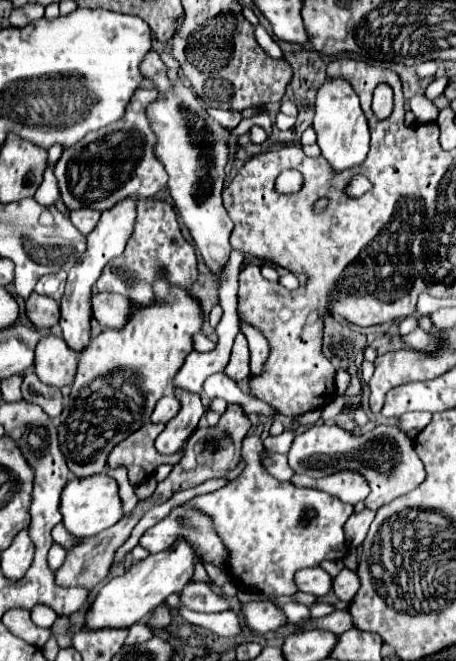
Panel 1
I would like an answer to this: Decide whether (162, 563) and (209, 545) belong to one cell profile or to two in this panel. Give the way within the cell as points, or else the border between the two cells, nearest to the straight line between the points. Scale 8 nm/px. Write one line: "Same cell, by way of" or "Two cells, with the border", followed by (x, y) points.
Two cells, with the border (151, 554), (158, 554), (166, 550), (167, 546), (170, 546), (171, 542), (175, 542), (177, 538), (185, 538), (194, 546), (198, 559)

